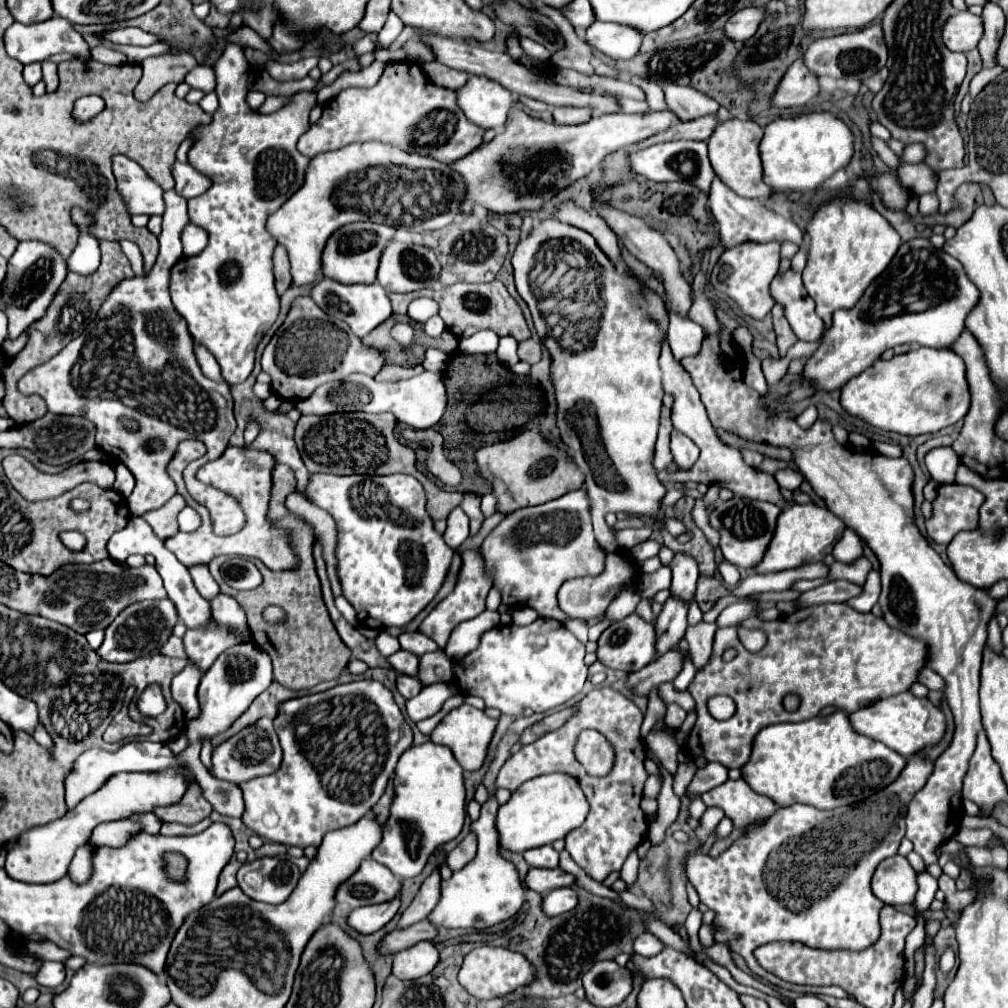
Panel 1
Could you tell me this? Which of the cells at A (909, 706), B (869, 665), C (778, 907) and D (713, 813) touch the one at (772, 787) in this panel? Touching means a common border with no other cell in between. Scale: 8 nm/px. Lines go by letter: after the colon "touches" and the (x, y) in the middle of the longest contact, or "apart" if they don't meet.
A: touches (874, 739)
B: touches (773, 724)
C: touches (847, 804)
D: apart

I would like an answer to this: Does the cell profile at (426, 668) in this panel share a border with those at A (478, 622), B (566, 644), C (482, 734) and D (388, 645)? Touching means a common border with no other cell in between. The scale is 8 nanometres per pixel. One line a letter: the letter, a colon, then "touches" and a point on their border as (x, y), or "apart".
A: touches (447, 656)
B: touches (452, 672)
C: apart
D: apart

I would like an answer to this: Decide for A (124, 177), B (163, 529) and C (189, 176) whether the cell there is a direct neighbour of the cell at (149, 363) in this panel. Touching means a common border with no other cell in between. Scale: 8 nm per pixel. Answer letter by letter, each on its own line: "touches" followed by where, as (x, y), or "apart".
A: touches (164, 203)
B: touches (160, 507)
C: touches (180, 194)

